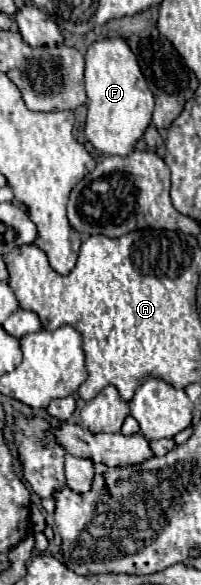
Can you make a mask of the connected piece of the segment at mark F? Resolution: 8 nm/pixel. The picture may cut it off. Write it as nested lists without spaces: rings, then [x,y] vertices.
[[[107,38],[93,42],[85,54],[85,86],[87,86],[87,120],[85,138],[105,156],[129,154],[153,116],[153,94],[139,70],[135,54],[129,50],[123,38]]]

